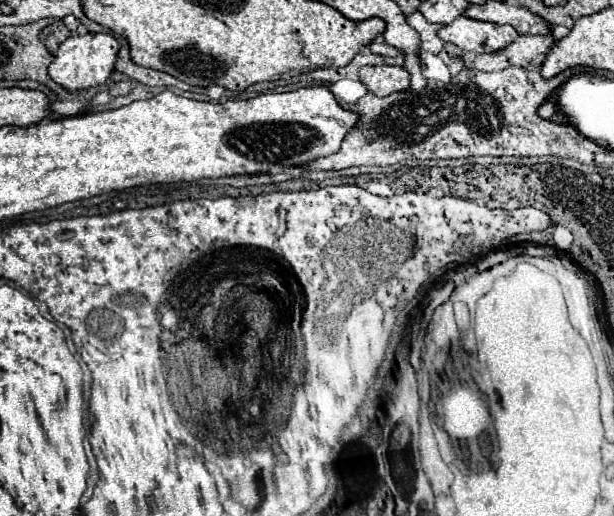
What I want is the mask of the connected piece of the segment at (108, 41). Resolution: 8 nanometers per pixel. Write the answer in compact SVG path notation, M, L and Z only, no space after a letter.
M111 34L71 36L59 46L55 60L49 64L49 76L53 82L63 86L67 92L79 92L79 90L87 90L91 86L105 84L109 74L115 68L117 50L119 50L119 42Z

